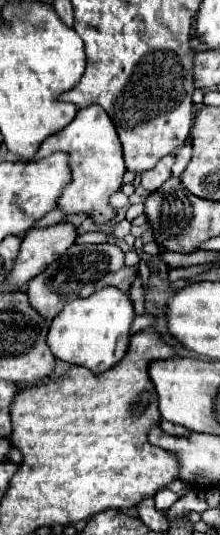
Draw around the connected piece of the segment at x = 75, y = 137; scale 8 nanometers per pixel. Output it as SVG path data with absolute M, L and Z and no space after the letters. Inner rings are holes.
M97 104L89 108L81 108L73 122L69 122L61 132L45 138L41 142L33 160L45 158L53 152L67 152L71 166L71 184L65 186L61 198L57 200L57 208L65 212L65 216L87 214L95 224L107 224L117 216L117 208L111 206L109 196L123 186L125 160L121 154L121 142L117 138L117 130L105 110Z

